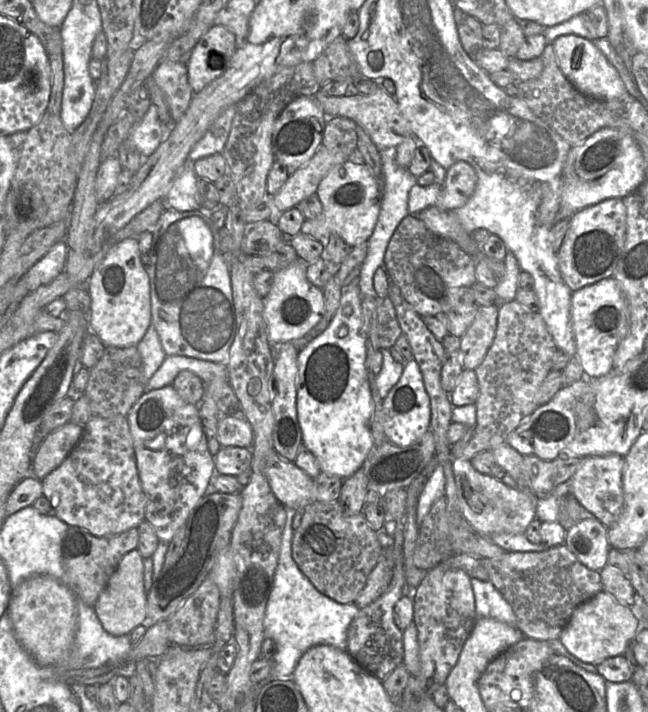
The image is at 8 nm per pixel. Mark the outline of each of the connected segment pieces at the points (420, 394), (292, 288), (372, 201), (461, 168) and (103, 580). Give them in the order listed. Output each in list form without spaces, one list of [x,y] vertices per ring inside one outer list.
[[[414,358],[405,362],[399,381],[383,399],[383,425],[387,440],[398,447],[411,446],[430,429],[430,400]]]
[[[299,259],[288,267],[274,272],[271,289],[263,298],[267,337],[270,345],[275,349],[282,343],[304,337],[321,321],[324,315],[323,291],[308,281],[307,265]]]
[[[346,161],[336,165],[322,179],[316,194],[322,203],[322,213],[315,219],[305,219],[302,233],[320,242],[337,235],[351,247],[368,241],[380,213],[382,186],[364,163]]]
[[[468,162],[454,163],[446,171],[436,206],[441,210],[456,210],[464,206],[474,193],[476,184],[476,172]]]
[[[69,526],[61,542],[61,559],[70,578],[68,587],[85,604],[94,607],[123,556],[137,549],[138,540],[138,528],[132,528],[114,536],[97,537],[83,528]]]

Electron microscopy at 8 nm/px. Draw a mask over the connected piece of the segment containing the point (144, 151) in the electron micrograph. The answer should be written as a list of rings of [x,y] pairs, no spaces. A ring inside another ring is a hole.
[[[151,104],[145,116],[135,124],[128,138],[134,143],[141,156],[151,156],[162,141],[161,121],[155,104]]]

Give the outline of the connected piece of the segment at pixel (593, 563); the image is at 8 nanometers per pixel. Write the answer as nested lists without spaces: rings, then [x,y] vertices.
[[[596,518],[582,520],[567,529],[565,545],[583,565],[599,572],[607,564],[608,528]]]

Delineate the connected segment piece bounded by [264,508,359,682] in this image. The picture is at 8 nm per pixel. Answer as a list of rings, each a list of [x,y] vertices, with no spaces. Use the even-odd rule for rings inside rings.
[[[286,508],[278,565],[265,612],[265,638],[272,639],[276,644],[276,652],[270,659],[272,672],[267,682],[293,680],[293,673],[300,658],[314,646],[330,645],[347,651],[348,628],[359,613],[355,603],[340,604],[320,593],[298,568],[291,552],[292,521],[297,512],[293,508]]]

